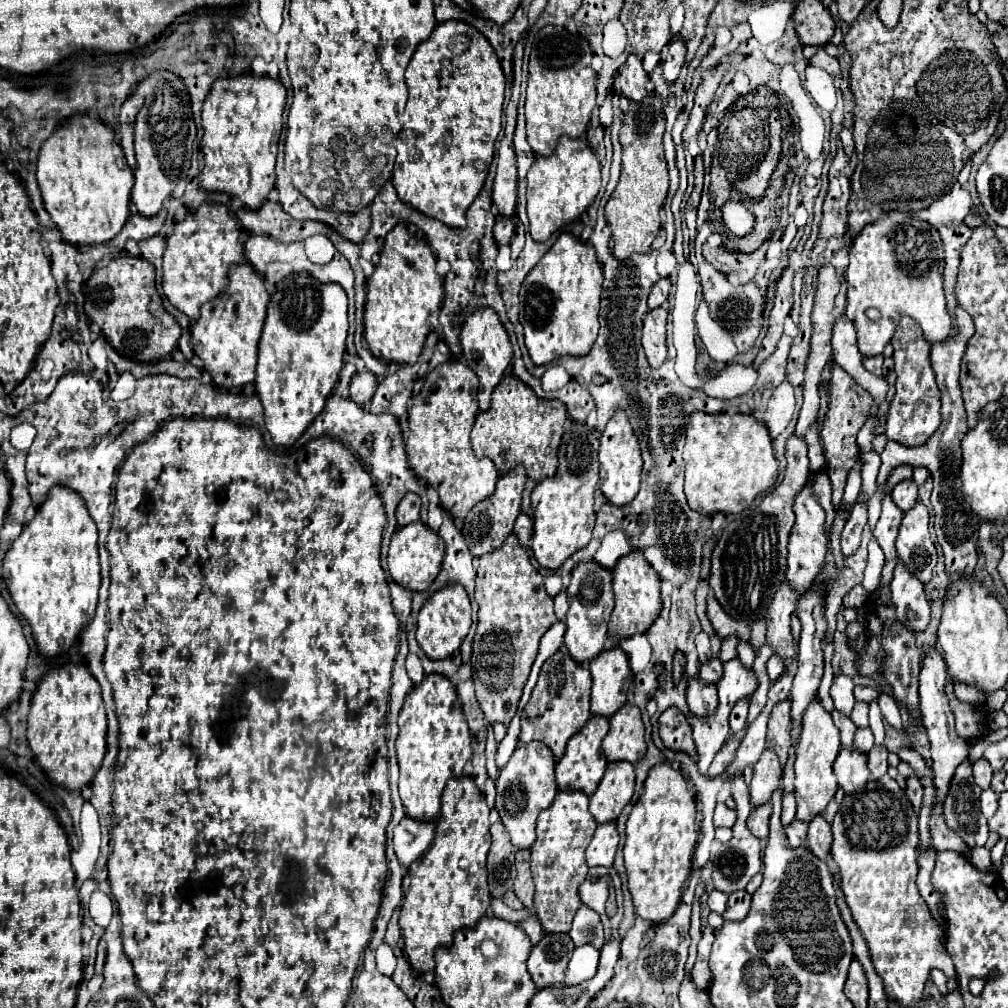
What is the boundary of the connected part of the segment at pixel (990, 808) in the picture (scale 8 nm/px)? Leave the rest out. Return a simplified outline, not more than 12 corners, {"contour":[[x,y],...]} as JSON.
{"contour":[[982,790],[980,808],[987,819],[996,812],[998,794]]}

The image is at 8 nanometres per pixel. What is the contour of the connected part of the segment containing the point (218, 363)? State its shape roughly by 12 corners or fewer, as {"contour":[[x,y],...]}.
{"contour":[[250,264],[190,326],[214,386],[254,382],[270,294]]}

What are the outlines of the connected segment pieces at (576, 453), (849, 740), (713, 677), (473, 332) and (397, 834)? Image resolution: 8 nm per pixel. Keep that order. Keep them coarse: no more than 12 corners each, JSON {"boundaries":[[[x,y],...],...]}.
{"boundaries":[[[566,420],[556,476],[532,492],[532,554],[560,568],[590,542],[598,436]],[[836,709],[831,713],[842,746],[853,745],[857,727]],[[718,658],[700,662],[700,678],[716,684],[720,680]],[[480,308],[460,332],[462,356],[478,376],[480,410],[512,362],[496,312]],[[406,816],[394,828],[394,852],[408,868],[430,848],[434,822]]]}

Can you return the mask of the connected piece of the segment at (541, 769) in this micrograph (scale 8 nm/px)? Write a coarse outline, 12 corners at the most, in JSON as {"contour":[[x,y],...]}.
{"contour":[[518,746],[496,780],[496,810],[514,848],[558,792],[552,752]]}

